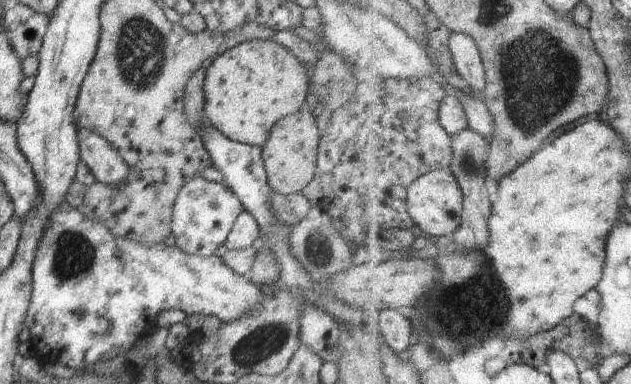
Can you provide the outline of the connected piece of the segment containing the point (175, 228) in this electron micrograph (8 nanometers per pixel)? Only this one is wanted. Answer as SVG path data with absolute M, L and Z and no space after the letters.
M201 176L190 179L180 189L173 207L171 233L176 246L192 255L214 256L216 249L227 240L234 221L244 210L240 200L224 183L211 182Z

